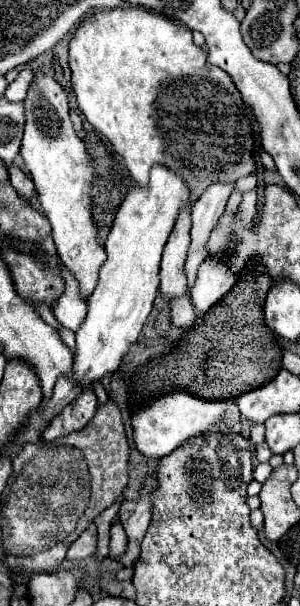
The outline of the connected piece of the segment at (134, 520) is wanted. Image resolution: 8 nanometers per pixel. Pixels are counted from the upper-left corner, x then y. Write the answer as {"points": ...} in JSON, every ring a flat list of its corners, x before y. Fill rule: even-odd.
{"points":[[153,474,145,476,143,490,137,502,121,502,119,508,119,520,127,532,127,550,119,556,121,566,133,566,141,552,141,540,149,528,151,522,151,504,149,504,149,492,153,492]]}

